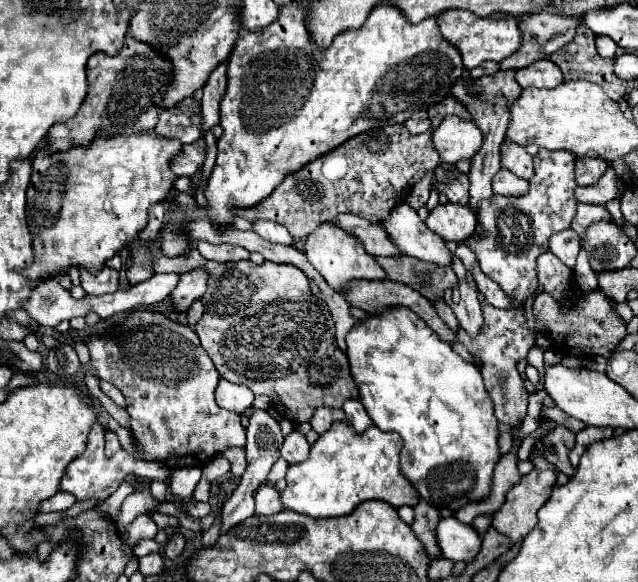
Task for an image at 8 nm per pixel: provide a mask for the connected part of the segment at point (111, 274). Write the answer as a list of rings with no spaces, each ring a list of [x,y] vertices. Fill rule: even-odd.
[[[103,267],[97,273],[91,273],[85,269],[79,269],[79,271],[81,271],[81,287],[89,295],[103,295],[103,293],[113,293],[119,289],[119,281],[117,281],[119,273],[111,267]]]

